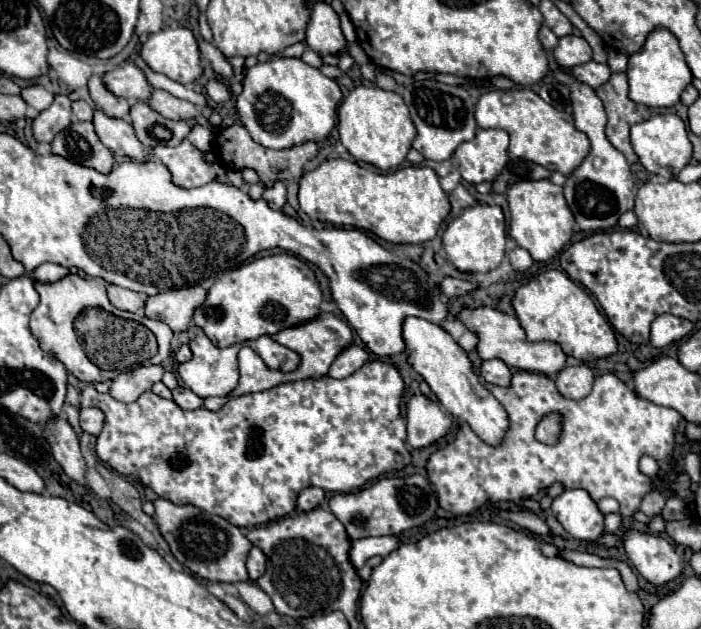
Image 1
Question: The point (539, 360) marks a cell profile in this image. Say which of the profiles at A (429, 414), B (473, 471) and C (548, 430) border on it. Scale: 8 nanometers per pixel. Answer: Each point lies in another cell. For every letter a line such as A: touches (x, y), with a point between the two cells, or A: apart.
A: apart
B: touches (537, 373)
C: apart

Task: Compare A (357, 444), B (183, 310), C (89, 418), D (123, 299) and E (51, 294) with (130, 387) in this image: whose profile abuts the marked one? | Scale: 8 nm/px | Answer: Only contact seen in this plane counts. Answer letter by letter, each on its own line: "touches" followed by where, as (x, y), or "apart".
A: touches (124, 401)
B: apart
C: apart
D: apart
E: touches (155, 364)

